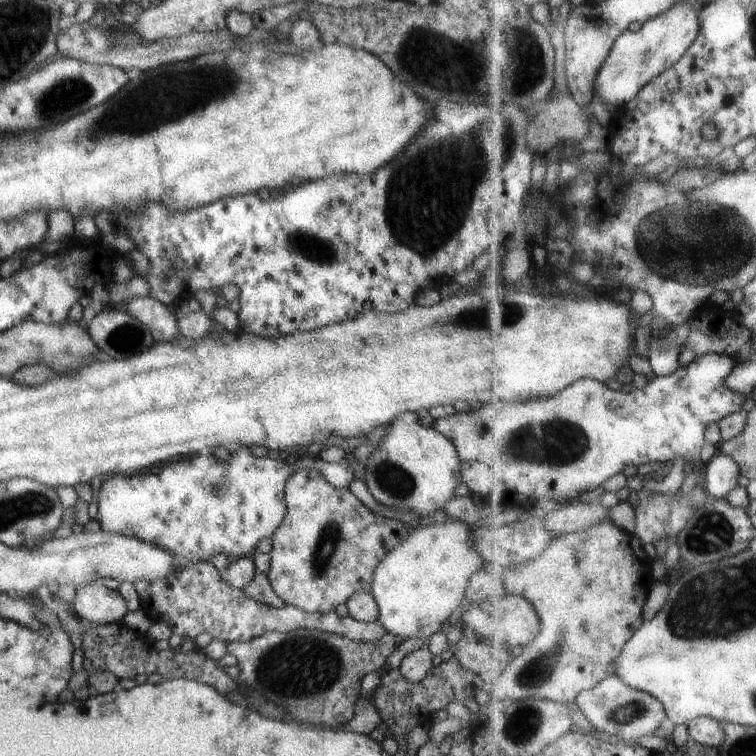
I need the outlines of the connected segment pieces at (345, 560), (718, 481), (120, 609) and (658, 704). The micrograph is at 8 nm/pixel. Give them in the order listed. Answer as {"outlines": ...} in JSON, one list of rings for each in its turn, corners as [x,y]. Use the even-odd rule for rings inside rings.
{"outlines":[[[[316,468],[296,470],[285,484],[286,514],[280,528],[272,536],[268,580],[272,590],[287,605],[294,605],[309,613],[334,612],[336,606],[346,604],[356,592],[370,592],[374,570],[387,553],[400,546],[411,527],[401,521],[384,518],[370,511],[349,488],[336,488],[328,484]]],[[[720,453],[707,466],[707,490],[718,499],[727,499],[738,486],[742,468],[726,454]]],[[[99,581],[77,588],[76,596],[71,603],[74,616],[87,624],[122,623],[128,612],[124,598],[118,590],[107,588]]],[[[615,673],[604,679],[598,687],[584,691],[579,696],[576,706],[600,734],[625,742],[633,742],[634,738],[638,740],[649,734],[654,735],[654,732],[664,724],[664,720],[668,717],[663,701],[650,692],[630,686]]]]}

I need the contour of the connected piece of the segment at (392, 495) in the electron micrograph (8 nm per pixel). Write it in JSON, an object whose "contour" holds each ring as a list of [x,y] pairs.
{"contour":[[[410,412],[400,414],[388,426],[388,432],[380,442],[380,448],[376,448],[376,452],[370,458],[362,460],[362,463],[366,468],[364,482],[368,492],[374,496],[374,500],[390,508],[412,510],[419,519],[434,514],[436,510],[446,508],[444,504],[448,504],[448,500],[453,503],[462,488],[459,456],[452,441],[442,436],[440,432],[436,432],[434,428],[422,426],[420,422],[416,424],[416,414]]]}

